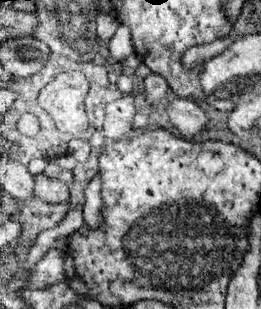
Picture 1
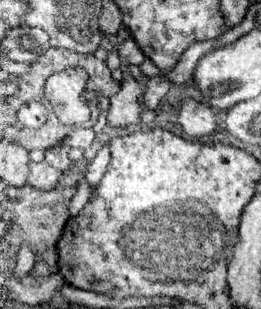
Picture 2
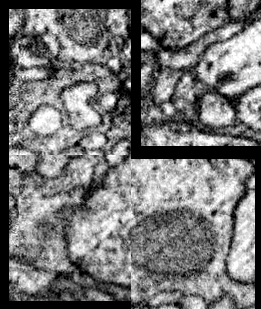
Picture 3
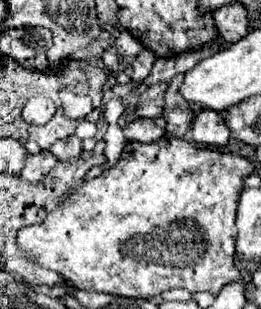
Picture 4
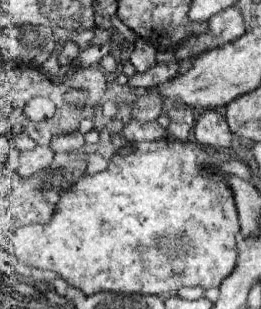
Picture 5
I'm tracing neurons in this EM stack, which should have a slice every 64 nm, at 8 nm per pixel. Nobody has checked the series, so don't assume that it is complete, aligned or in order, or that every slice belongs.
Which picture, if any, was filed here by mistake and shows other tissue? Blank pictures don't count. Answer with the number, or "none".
none

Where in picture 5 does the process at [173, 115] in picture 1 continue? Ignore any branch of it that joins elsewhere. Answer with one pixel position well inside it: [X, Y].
[210, 129]

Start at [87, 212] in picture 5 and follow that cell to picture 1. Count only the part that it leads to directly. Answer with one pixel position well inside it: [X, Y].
[175, 215]

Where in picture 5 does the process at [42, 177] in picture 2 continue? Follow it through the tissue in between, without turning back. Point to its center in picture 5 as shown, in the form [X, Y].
[30, 163]

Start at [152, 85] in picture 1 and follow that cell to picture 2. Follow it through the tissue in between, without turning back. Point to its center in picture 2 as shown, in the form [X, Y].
[157, 86]

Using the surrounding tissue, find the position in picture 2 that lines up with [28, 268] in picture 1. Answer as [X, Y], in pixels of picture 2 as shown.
[26, 259]

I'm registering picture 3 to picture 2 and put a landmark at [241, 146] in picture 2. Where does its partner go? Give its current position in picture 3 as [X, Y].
[255, 132]

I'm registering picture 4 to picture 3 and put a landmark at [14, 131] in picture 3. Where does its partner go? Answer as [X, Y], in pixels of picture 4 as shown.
[6, 123]

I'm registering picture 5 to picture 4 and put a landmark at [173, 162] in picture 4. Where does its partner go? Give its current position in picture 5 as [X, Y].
[173, 160]

